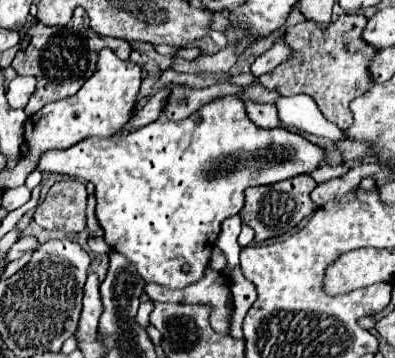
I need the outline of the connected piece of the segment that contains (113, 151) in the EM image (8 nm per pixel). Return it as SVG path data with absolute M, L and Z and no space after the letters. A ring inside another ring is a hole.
M225 96L201 106L195 114L179 122L161 116L133 132L119 132L113 138L87 138L67 150L43 152L37 170L93 182L97 220L111 250L123 254L137 268L145 284L155 282L165 288L185 288L203 278L211 262L215 240L221 232L221 222L243 208L245 188L273 184L311 172L319 166L321 158L323 150L301 134L289 132L287 128L259 128L249 120L241 100Z

